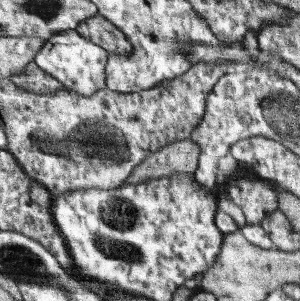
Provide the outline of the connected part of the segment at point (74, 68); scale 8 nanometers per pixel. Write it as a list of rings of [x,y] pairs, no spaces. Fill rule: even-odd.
[[[69,30],[54,35],[42,46],[35,63],[52,78],[64,83],[68,90],[74,90],[84,97],[90,97],[107,87],[107,64],[109,51],[91,40],[85,39],[78,31]]]

